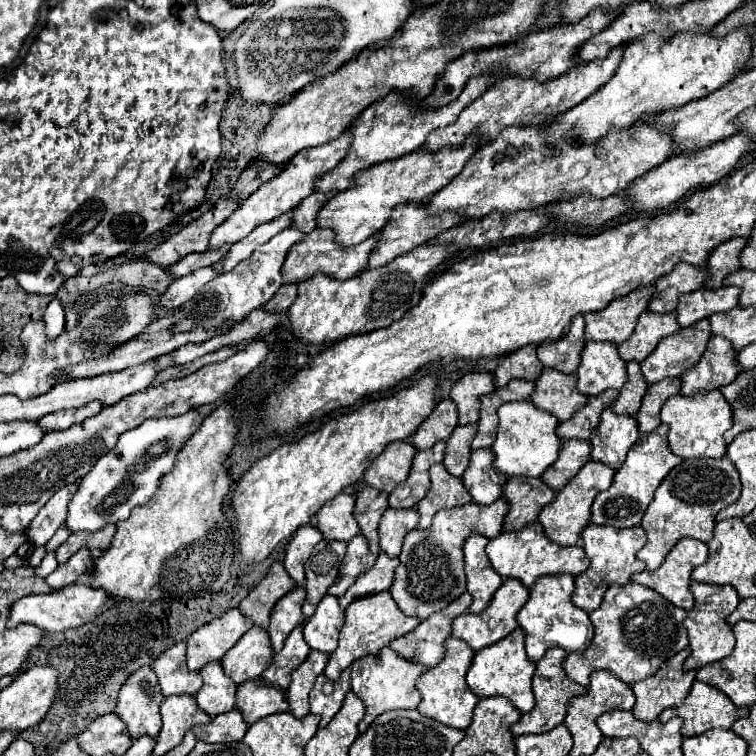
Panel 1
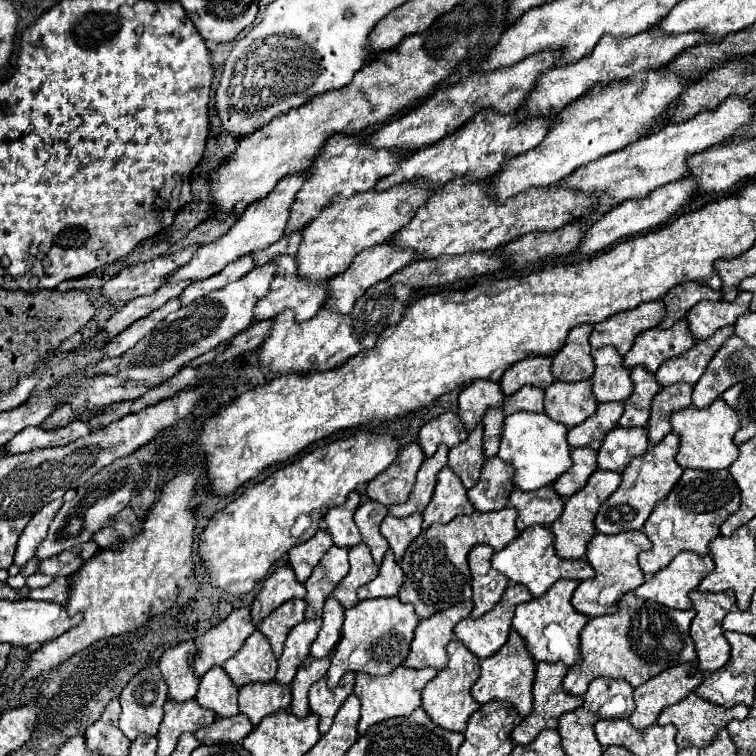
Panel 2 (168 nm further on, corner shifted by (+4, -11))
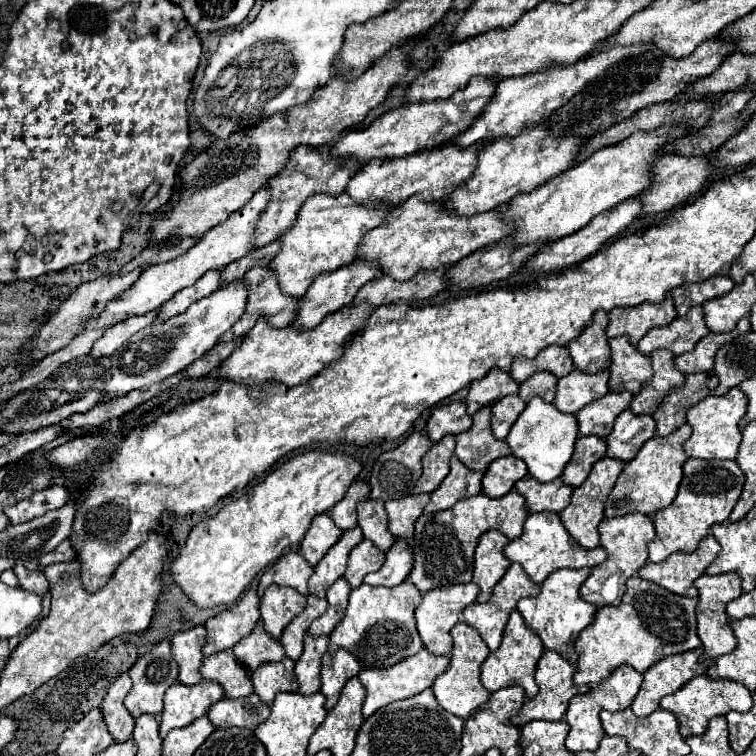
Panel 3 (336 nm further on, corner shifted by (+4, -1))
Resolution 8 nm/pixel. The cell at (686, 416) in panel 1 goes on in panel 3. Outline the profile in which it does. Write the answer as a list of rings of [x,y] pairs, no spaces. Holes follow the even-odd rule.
[[[730,388],[728,394],[722,396],[706,396],[702,402],[690,406],[686,412],[686,422],[692,426],[692,436],[684,444],[684,452],[690,458],[700,460],[714,460],[714,458],[726,458],[734,460],[740,446],[740,420],[746,414],[746,396],[738,388]]]

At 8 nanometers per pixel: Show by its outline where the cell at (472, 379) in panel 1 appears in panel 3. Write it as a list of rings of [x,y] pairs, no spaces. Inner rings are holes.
[[[492,368],[484,378],[474,380],[470,384],[470,392],[466,398],[468,414],[472,416],[480,408],[484,408],[504,396],[510,396],[510,394],[518,394],[518,384],[506,372]]]

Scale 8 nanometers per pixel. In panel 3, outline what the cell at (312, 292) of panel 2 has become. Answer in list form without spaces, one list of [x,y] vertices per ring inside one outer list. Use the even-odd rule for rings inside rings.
[[[254,266],[254,268],[250,268],[250,270],[244,274],[244,278],[246,278],[248,284],[250,284],[250,294],[248,294],[246,312],[244,312],[242,318],[226,332],[226,336],[222,336],[220,340],[234,340],[236,336],[246,334],[246,332],[256,324],[256,320],[258,320],[260,316],[264,316],[264,318],[270,322],[270,326],[274,326],[274,328],[284,328],[284,326],[290,326],[290,324],[294,322],[294,318],[296,318],[296,314],[298,314],[298,302],[300,302],[300,300],[298,300],[296,296],[284,294],[284,292],[280,290],[278,278],[276,278],[276,274],[274,274],[272,268],[268,268],[268,266]]]

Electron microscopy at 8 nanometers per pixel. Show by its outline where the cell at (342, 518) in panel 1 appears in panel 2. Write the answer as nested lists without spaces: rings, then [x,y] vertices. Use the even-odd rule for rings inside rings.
[[[350,492],[348,500],[338,506],[332,508],[326,516],[324,516],[324,524],[326,530],[332,534],[332,540],[336,546],[354,546],[360,544],[360,532],[358,526],[354,524],[354,512],[360,506],[360,494],[358,492]]]

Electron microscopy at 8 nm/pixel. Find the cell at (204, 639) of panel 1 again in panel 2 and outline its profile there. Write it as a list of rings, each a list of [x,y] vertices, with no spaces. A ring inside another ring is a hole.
[[[238,608],[218,626],[210,628],[204,636],[196,638],[194,640],[198,648],[194,662],[196,674],[202,676],[212,666],[224,664],[228,658],[232,658],[254,630],[256,626],[252,624],[250,608]]]

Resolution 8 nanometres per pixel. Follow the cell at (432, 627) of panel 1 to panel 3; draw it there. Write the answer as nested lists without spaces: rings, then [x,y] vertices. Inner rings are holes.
[[[474,582],[430,590],[422,596],[420,606],[416,608],[416,626],[418,626],[418,634],[422,638],[422,644],[430,654],[436,654],[436,656],[448,656],[450,654],[450,650],[452,650],[450,628],[460,620],[462,610],[468,604],[472,604],[476,600],[476,596],[478,596],[478,586]]]

